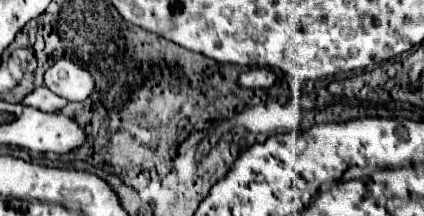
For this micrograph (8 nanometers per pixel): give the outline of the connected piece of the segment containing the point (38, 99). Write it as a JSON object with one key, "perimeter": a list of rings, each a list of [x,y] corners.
{"perimeter":[[[37,87],[21,103],[27,107],[45,111],[45,113],[57,113],[67,105],[67,101],[63,101],[63,97],[55,97],[55,93],[51,93],[47,87]]]}

